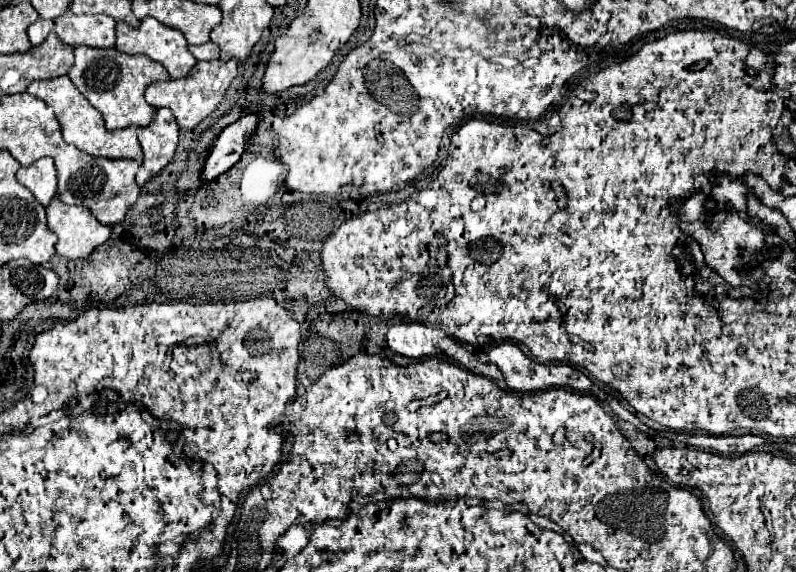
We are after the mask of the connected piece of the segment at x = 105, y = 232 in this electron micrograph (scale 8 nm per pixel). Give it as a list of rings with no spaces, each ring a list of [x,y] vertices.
[[[58,197],[46,207],[48,227],[58,235],[56,253],[66,259],[86,259],[96,245],[108,241],[112,227],[98,223],[86,207],[66,205]]]

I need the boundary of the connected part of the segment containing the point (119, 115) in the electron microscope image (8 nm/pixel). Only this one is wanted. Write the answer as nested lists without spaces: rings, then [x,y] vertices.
[[[74,47],[74,67],[68,77],[78,91],[102,113],[108,129],[124,129],[130,125],[148,125],[154,117],[154,107],[144,101],[144,89],[154,81],[170,79],[168,71],[146,59],[146,55],[122,55],[118,49]]]

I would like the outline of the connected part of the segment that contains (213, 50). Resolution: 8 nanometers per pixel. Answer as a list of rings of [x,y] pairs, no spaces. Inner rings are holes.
[[[208,41],[204,45],[190,45],[190,53],[198,59],[198,61],[214,61],[220,55],[220,49],[216,43]]]

